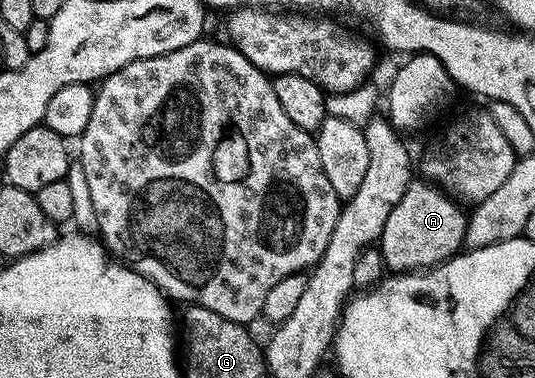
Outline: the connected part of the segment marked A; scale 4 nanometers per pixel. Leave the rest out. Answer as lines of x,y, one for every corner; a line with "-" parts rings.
432,182
410,184
407,194
399,198
399,206
391,210
387,226
383,226
379,247
386,269
393,274
416,272
450,260
462,251
466,223
466,209
438,185

